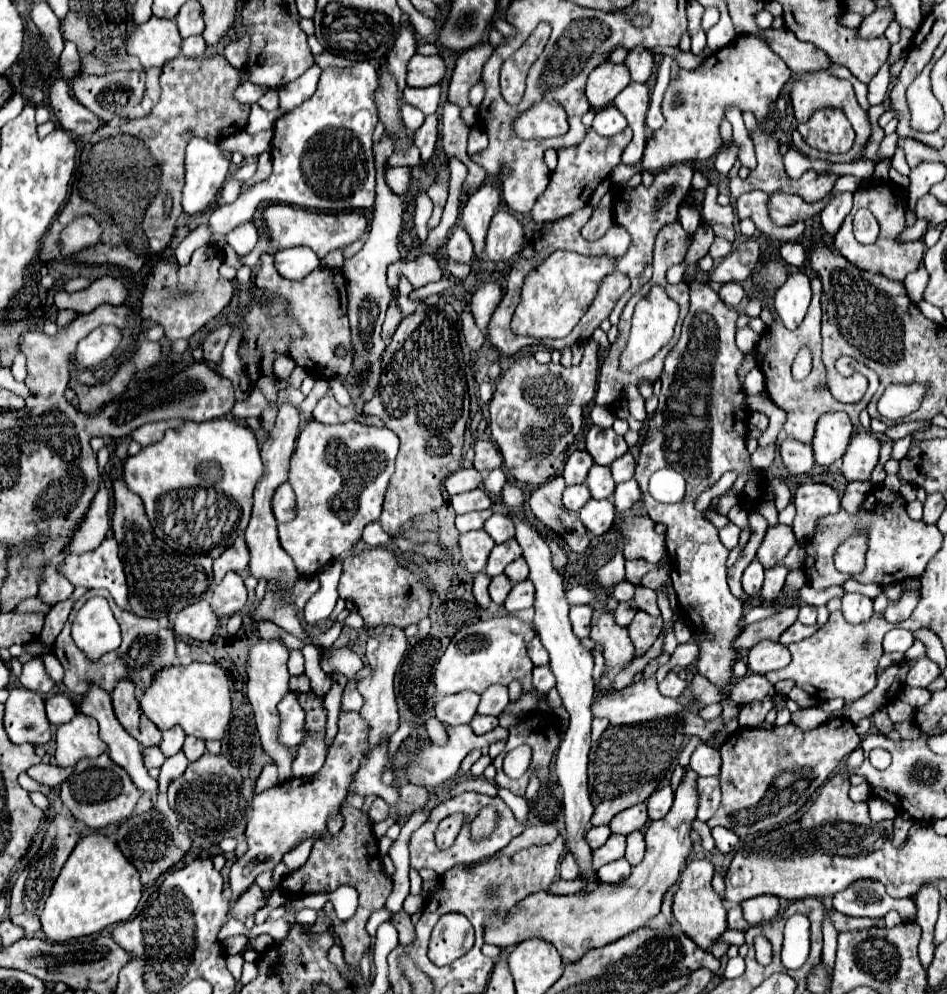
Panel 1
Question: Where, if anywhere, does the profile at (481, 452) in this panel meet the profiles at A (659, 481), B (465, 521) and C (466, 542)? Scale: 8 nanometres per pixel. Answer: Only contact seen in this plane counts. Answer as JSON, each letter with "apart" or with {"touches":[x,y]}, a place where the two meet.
{"A":"apart","B":"apart","C":"apart"}

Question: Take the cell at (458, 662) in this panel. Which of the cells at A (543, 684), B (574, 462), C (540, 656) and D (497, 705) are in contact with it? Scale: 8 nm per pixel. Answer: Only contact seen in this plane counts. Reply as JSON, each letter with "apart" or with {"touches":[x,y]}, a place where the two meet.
{"A":{"touches":[531,681]},"B":"apart","C":{"touches":[527,653]},"D":{"touches":[493,684]}}

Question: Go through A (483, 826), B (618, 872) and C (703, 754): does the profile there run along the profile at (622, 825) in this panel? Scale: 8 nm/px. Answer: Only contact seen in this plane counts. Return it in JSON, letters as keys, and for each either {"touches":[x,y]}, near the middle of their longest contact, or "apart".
{"A":"apart","B":"apart","C":"apart"}

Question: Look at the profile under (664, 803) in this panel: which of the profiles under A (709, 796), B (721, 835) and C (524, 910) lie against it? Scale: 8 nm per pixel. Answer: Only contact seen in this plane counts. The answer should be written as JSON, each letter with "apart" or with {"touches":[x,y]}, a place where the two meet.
{"A":"apart","B":"apart","C":{"touches":[668,810]}}

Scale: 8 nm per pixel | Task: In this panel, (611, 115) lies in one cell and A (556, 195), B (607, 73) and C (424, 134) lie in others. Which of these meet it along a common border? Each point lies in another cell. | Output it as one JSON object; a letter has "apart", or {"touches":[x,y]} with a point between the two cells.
{"A":{"touches":[609,135]},"B":{"touches":[603,107]},"C":"apart"}

